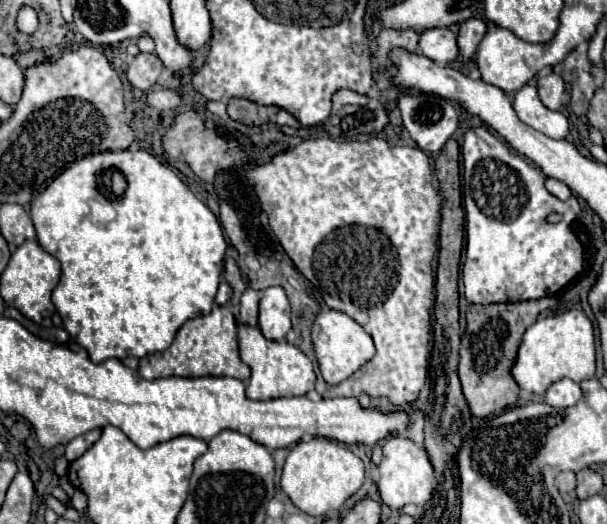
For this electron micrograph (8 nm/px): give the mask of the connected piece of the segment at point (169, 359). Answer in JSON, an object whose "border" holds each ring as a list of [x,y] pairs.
{"border":[[[215,306],[211,314],[187,320],[167,350],[139,360],[139,374],[145,380],[167,376],[233,376],[237,380],[247,380],[251,370],[239,358],[237,320],[233,312],[227,306]]]}

